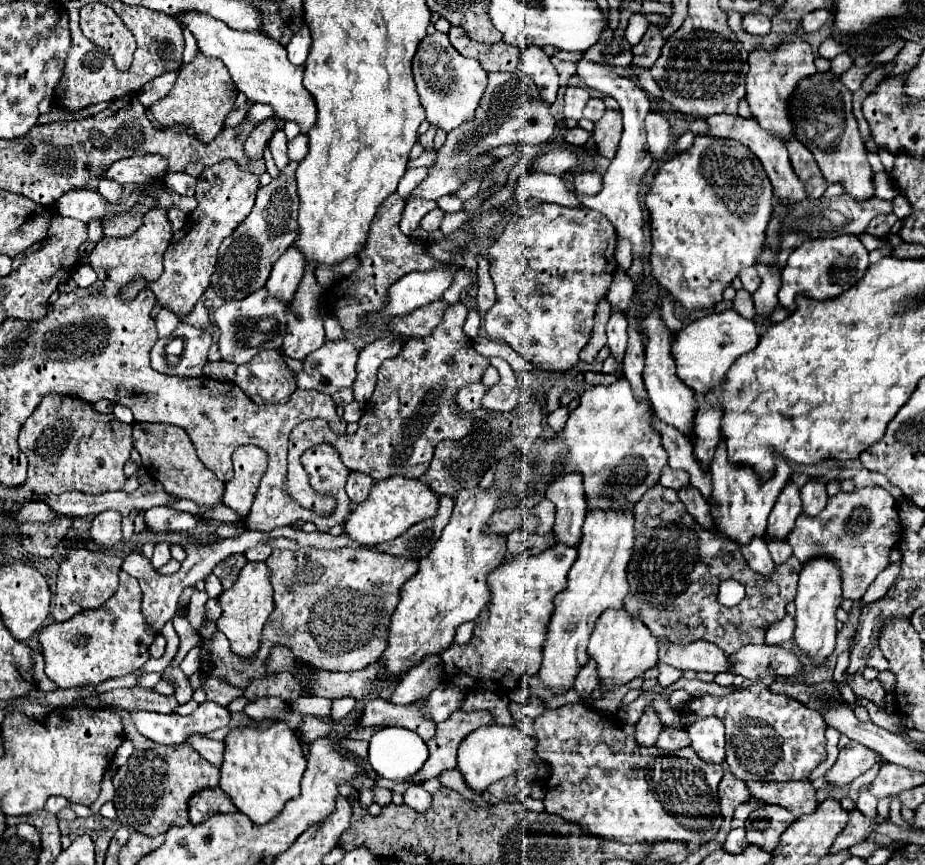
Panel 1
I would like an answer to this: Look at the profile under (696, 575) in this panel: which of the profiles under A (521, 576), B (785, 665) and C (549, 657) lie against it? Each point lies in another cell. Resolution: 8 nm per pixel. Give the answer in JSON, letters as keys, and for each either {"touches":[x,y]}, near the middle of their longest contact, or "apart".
{"A":"apart","B":{"touches":[745,645]},"C":{"touches":[630,558]}}

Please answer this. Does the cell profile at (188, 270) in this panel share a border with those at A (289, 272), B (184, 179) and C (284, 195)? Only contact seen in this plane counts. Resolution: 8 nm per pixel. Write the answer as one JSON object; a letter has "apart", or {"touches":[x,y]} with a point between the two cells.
{"A":"apart","B":{"touches":[196,187]},"C":{"touches":[230,234]}}

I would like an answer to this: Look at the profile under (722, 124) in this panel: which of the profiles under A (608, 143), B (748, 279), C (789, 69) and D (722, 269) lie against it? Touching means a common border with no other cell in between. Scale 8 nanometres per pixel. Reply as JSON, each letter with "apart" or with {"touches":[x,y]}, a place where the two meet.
{"A":"apart","B":"apart","C":{"touches":[767,131]},"D":{"touches":[752,153]}}

